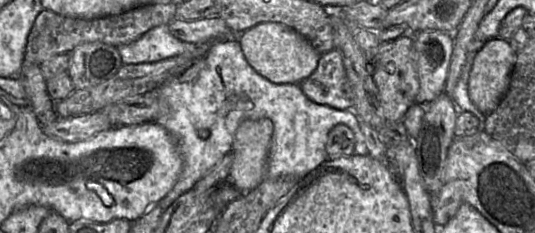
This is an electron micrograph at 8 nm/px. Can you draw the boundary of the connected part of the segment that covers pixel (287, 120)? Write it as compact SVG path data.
M239 34L204 44L205 67L196 80L179 82L171 79L161 86L144 94L123 100L135 102L138 105L148 105L153 108L153 121L163 126L172 136L182 158L182 169L172 190L159 202L165 210L182 194L194 188L194 185L204 177L226 154L232 150L236 130L244 120L271 119L274 124L273 146L268 158L266 178L281 177L302 178L314 171L322 163L329 160L326 152L328 134L338 124L347 125L355 136L354 154L368 155L365 136L360 127L360 118L354 110L338 110L327 105L321 105L310 100L299 84L276 84L258 72L247 62L237 37Z

